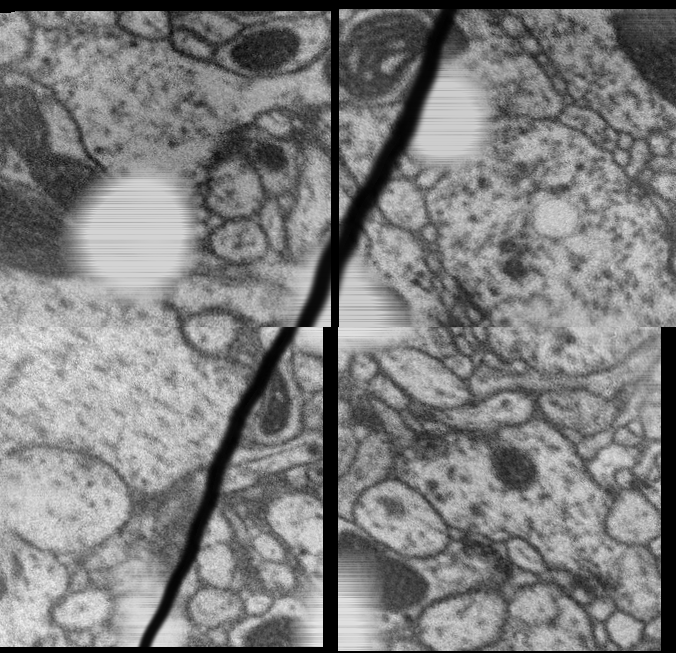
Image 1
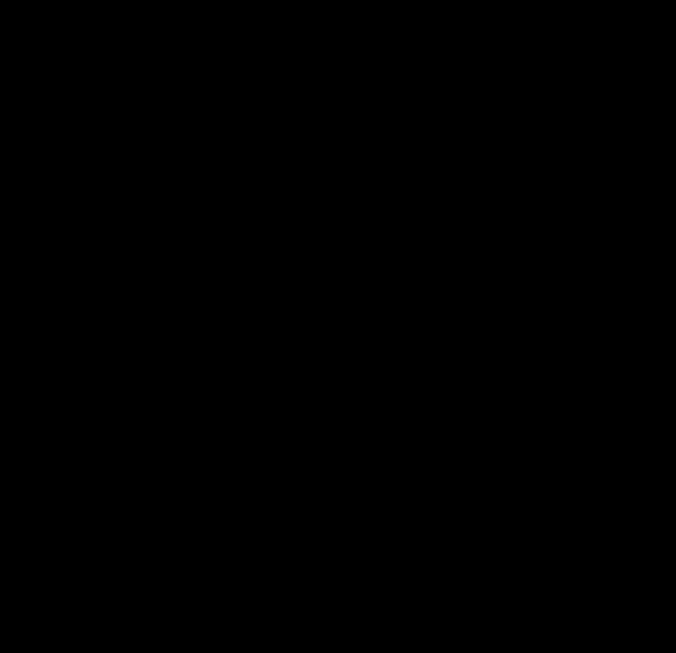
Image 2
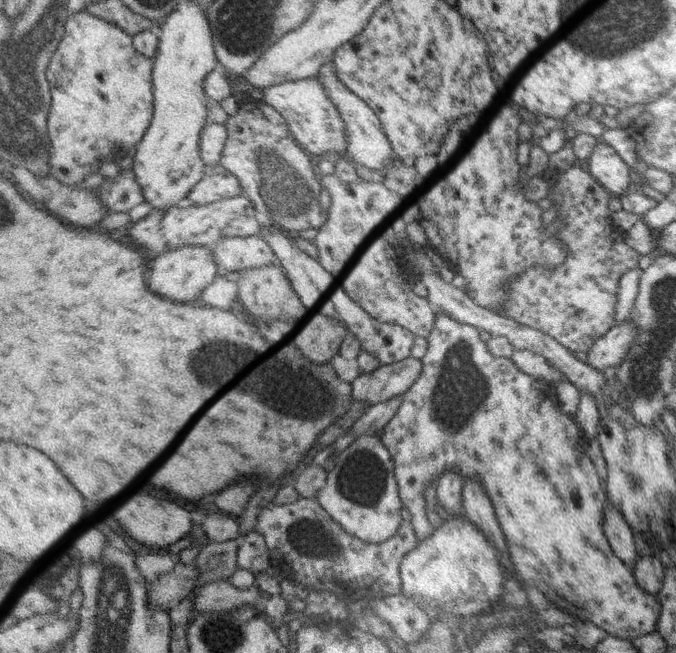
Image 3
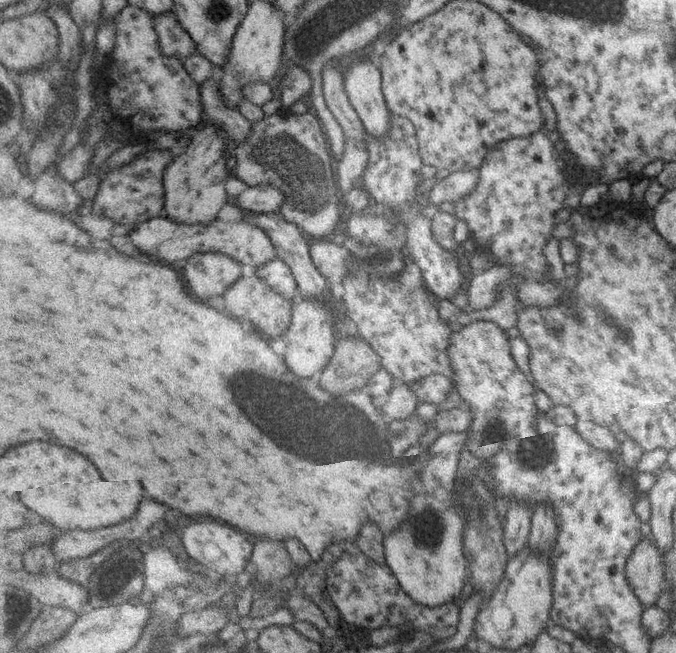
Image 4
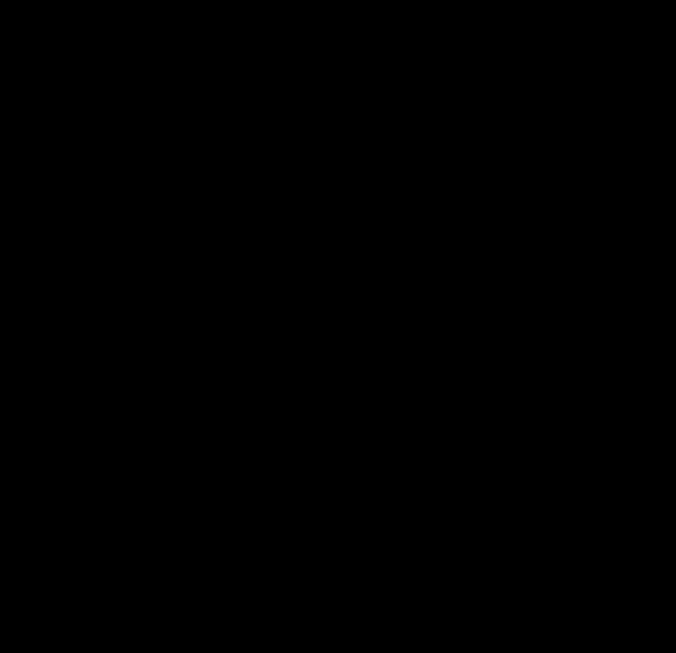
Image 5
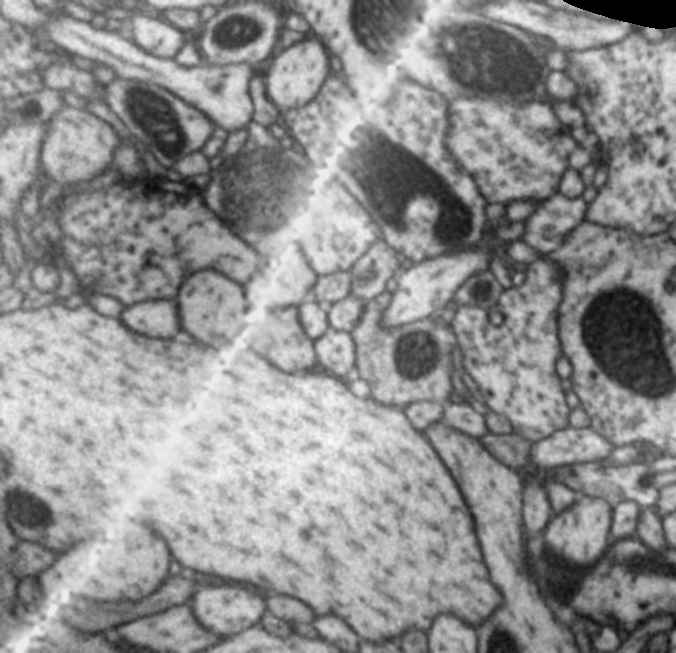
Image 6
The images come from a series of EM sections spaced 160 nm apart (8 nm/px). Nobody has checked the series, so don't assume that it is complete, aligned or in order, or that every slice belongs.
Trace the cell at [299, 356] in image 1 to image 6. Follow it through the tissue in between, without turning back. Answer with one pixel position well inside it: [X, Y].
[407, 363]

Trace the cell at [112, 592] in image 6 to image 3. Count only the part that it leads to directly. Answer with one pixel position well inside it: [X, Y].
[16, 501]

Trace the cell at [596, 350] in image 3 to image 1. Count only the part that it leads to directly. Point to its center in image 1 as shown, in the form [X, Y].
[617, 457]

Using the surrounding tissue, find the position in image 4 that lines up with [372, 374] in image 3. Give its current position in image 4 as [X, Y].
[395, 417]

